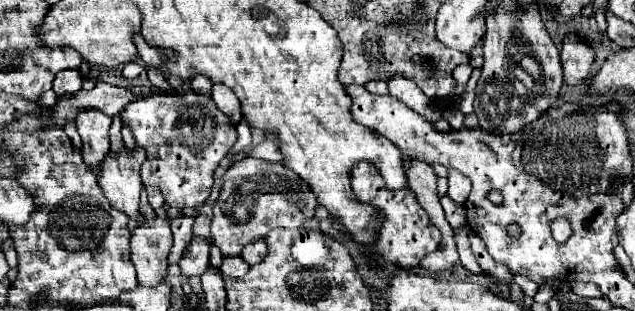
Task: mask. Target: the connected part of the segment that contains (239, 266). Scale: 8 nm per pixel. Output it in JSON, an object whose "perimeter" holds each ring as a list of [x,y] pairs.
{"perimeter":[[[240,255],[224,257],[222,259],[222,267],[220,267],[220,271],[224,275],[228,275],[228,277],[242,277],[242,275],[248,273],[248,269],[250,269],[250,265]]]}

